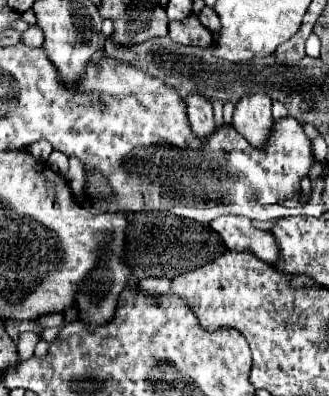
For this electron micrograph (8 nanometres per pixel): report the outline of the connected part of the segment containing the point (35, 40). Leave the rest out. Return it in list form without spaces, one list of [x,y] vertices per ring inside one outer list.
[[[31,26],[21,34],[21,42],[25,42],[27,46],[43,46],[43,30],[39,30],[39,26]]]

